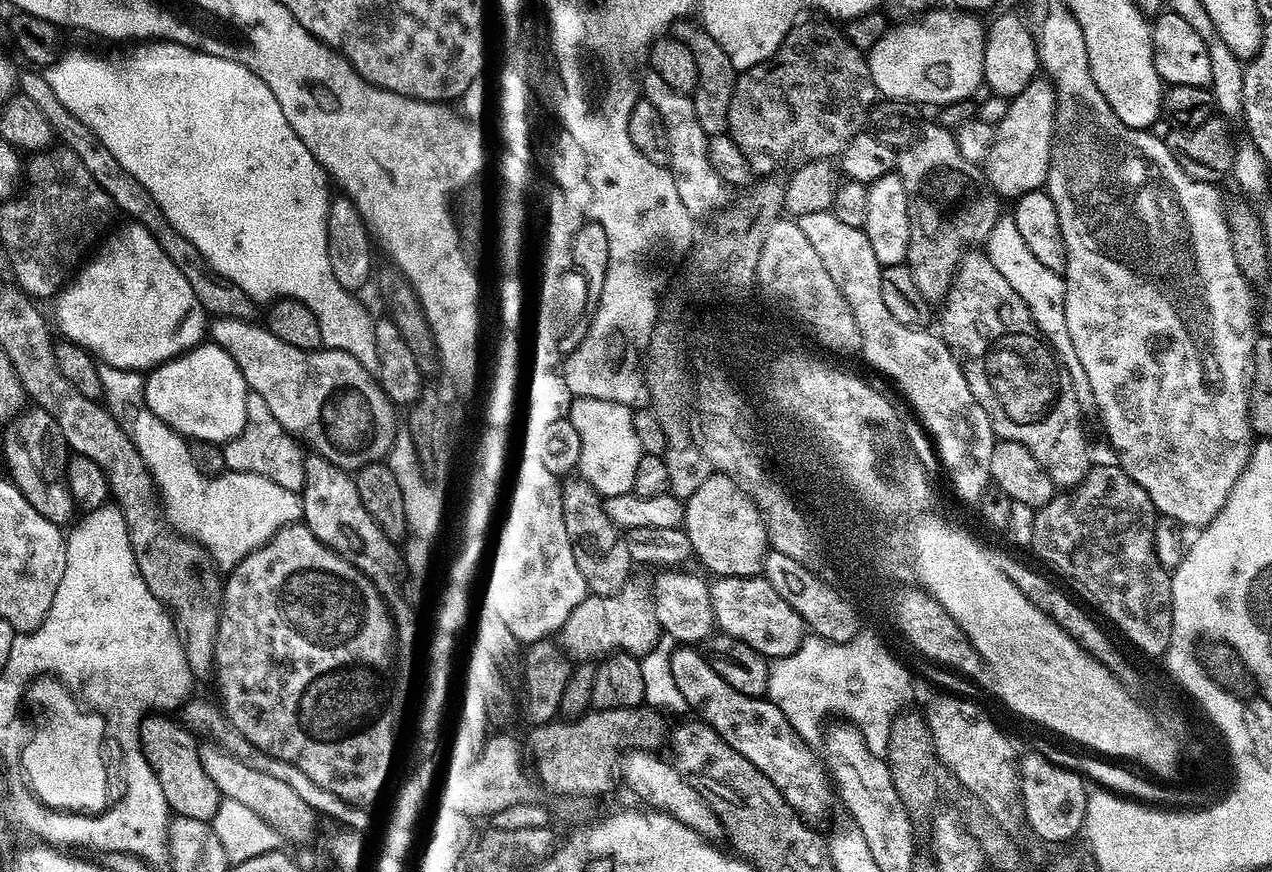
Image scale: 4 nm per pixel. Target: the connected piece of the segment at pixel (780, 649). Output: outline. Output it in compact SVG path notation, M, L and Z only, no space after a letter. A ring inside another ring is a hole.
M724 574L721 580L711 581L710 595L712 597L712 612L715 623L720 624L724 632L732 635L733 641L749 644L762 655L769 658L789 656L800 649L800 644L806 638L806 625L804 619L788 604L788 599L776 589L775 583L763 575L757 576L734 576Z

